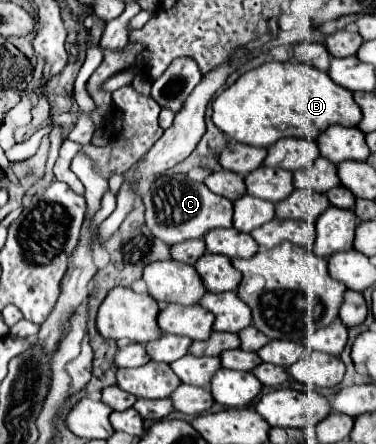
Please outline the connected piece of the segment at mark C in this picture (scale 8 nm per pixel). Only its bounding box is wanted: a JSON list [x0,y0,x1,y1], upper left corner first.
[143,175,233,245]

